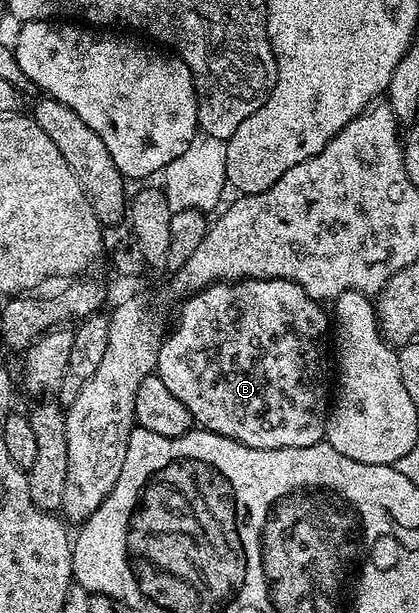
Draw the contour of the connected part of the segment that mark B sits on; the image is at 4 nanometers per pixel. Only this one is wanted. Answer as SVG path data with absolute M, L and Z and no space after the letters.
M241 279L239 281L229 281L227 283L212 283L209 287L202 291L196 292L194 295L188 296L179 304L180 320L176 323L176 328L169 330L164 336L164 342L160 345L158 353L158 361L156 362L155 374L159 375L162 385L166 385L166 389L170 389L170 393L174 393L174 397L178 397L178 401L182 401L182 405L186 405L186 409L192 414L193 424L197 428L205 431L213 431L222 437L230 437L234 441L238 441L242 445L250 445L254 449L290 449L291 447L309 447L315 443L321 442L324 439L324 430L328 424L328 412L330 410L330 387L328 391L328 359L324 356L324 334L329 334L330 319L324 316L324 311L317 300L312 299L304 292L296 283L291 283L285 279Z

